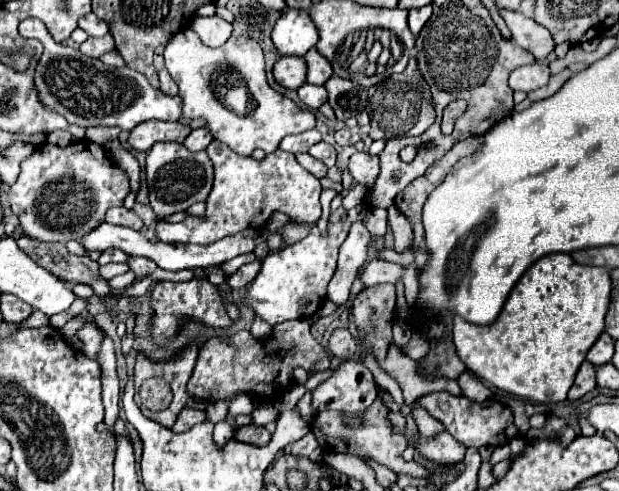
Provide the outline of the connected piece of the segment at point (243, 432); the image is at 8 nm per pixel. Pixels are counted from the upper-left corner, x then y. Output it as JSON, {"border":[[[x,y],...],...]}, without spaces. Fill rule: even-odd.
{"border":[[[246,425],[246,427],[240,427],[238,431],[234,431],[234,439],[250,443],[250,445],[266,445],[270,441],[270,433],[266,427]]]}

